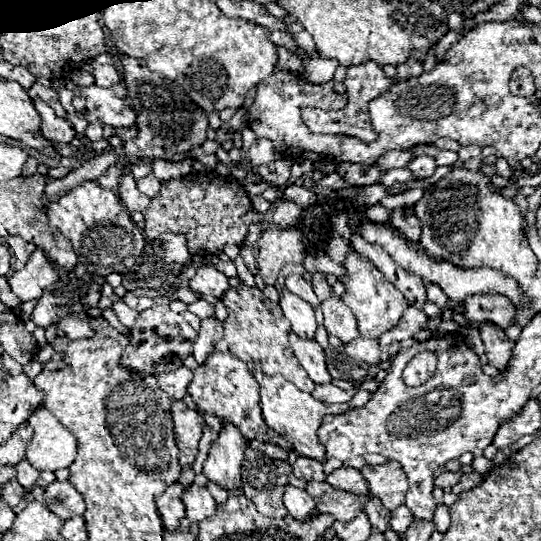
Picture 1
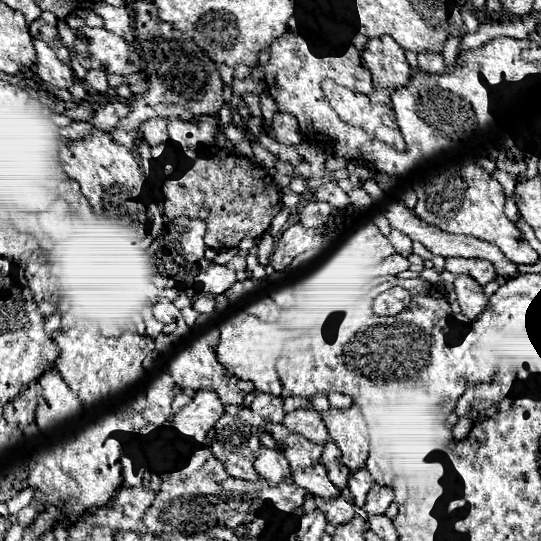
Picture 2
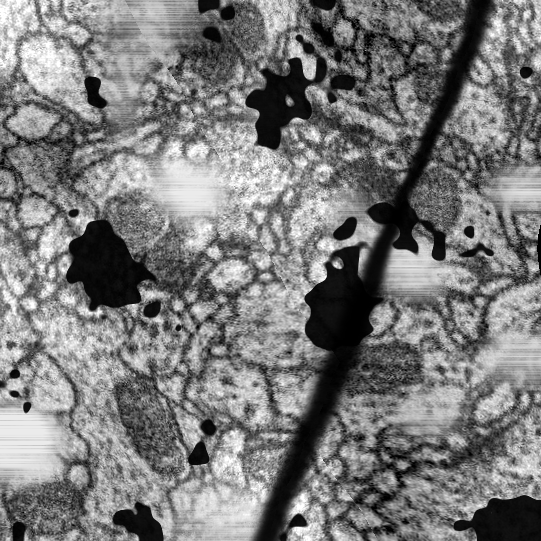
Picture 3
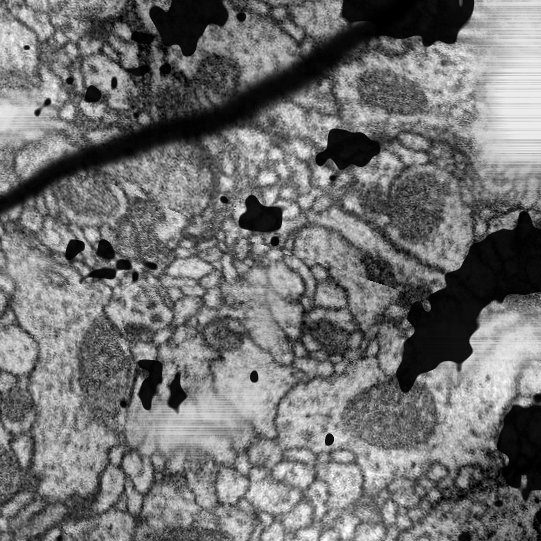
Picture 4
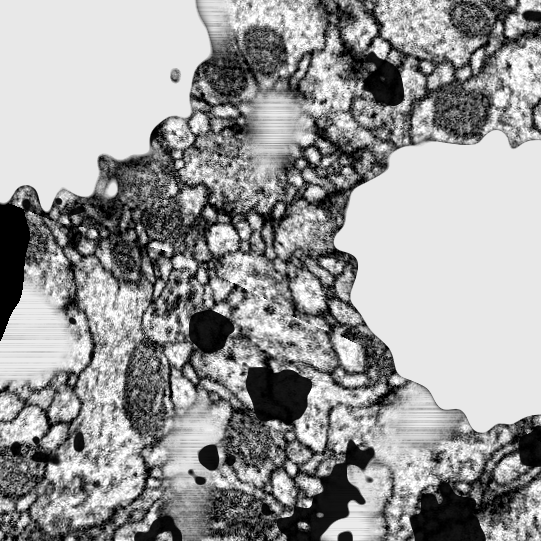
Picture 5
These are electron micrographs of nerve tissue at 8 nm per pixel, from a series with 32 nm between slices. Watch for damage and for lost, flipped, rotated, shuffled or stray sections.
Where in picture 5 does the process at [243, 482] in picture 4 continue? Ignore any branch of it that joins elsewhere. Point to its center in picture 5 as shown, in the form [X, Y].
[285, 489]

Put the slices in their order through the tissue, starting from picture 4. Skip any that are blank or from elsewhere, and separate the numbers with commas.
4, 2, 1, 3, 5

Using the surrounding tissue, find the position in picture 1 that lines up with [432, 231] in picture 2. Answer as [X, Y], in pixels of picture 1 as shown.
[444, 267]

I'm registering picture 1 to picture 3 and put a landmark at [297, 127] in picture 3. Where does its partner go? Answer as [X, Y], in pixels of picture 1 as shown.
[260, 172]

